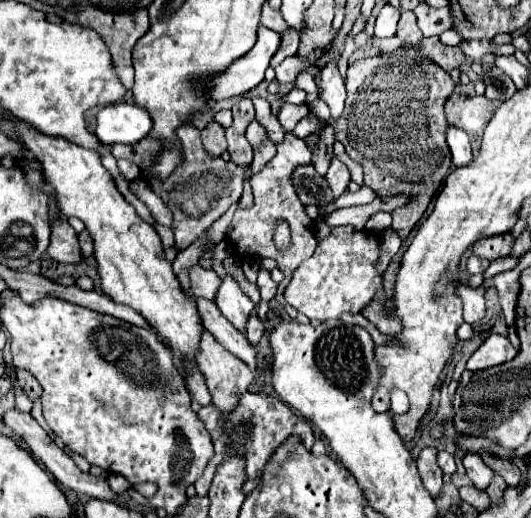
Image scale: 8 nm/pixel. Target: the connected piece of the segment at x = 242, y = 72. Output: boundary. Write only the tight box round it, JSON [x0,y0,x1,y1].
[205,26,279,100]

